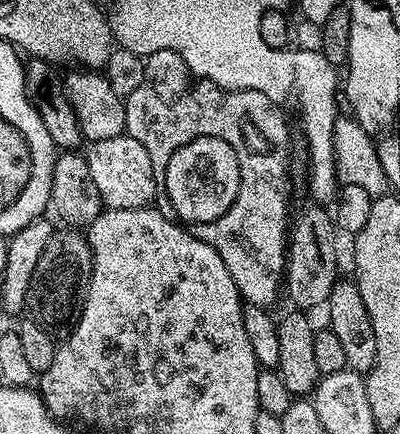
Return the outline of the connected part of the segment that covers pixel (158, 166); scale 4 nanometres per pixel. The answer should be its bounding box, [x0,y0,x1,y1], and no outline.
[124,50,290,308]

